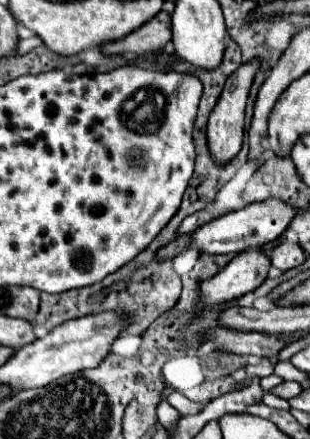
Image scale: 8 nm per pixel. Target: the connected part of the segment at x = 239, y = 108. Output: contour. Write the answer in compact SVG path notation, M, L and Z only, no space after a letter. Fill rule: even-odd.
M257 61L251 63L243 63L225 83L223 93L217 101L217 105L213 107L211 115L209 115L209 123L207 123L207 147L211 153L211 159L217 165L225 165L229 163L239 151L241 151L241 143L243 143L243 123L245 123L245 103L247 103L247 95L249 95L249 87L253 83L253 77L259 69Z

